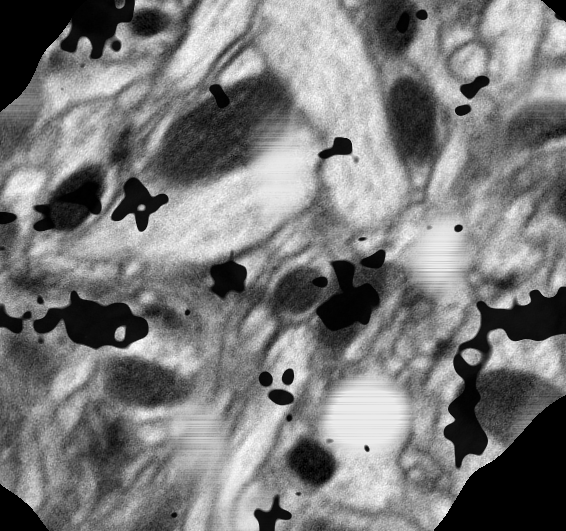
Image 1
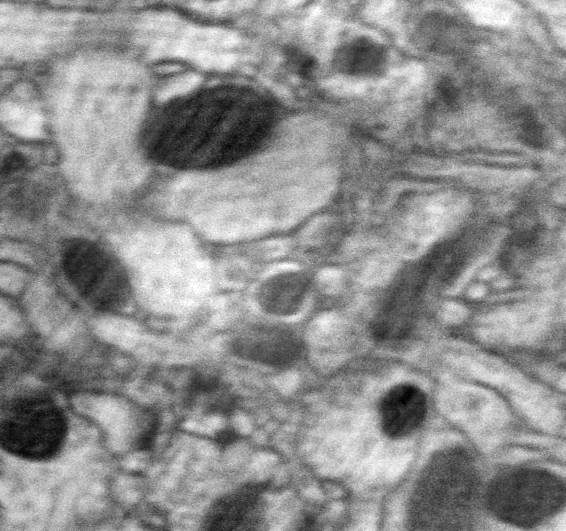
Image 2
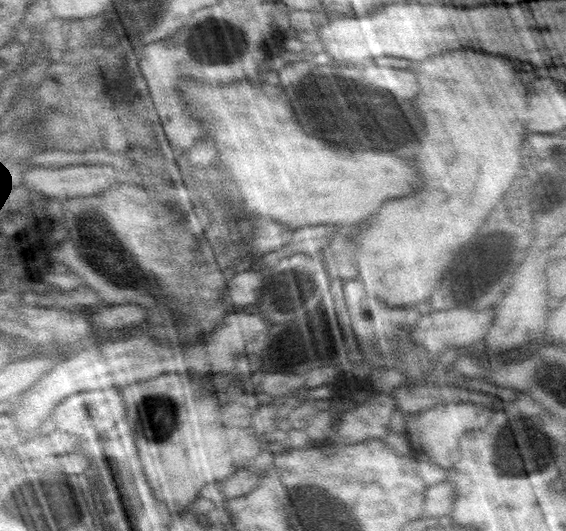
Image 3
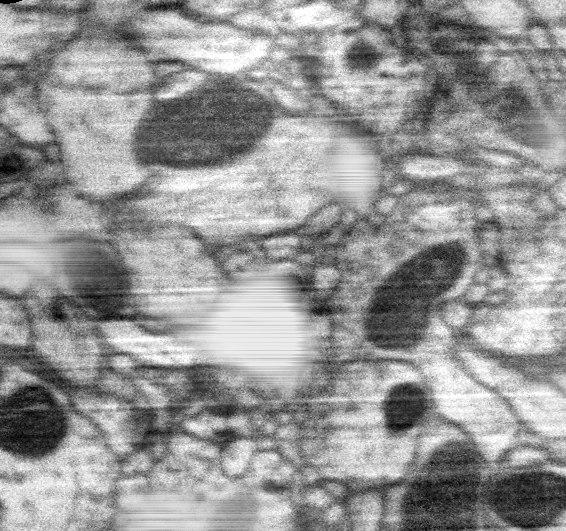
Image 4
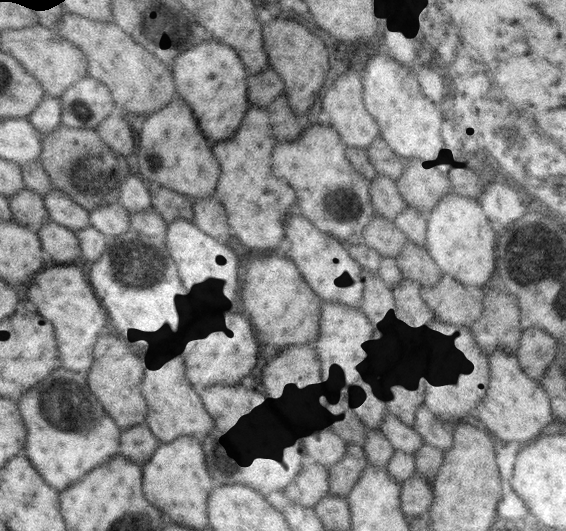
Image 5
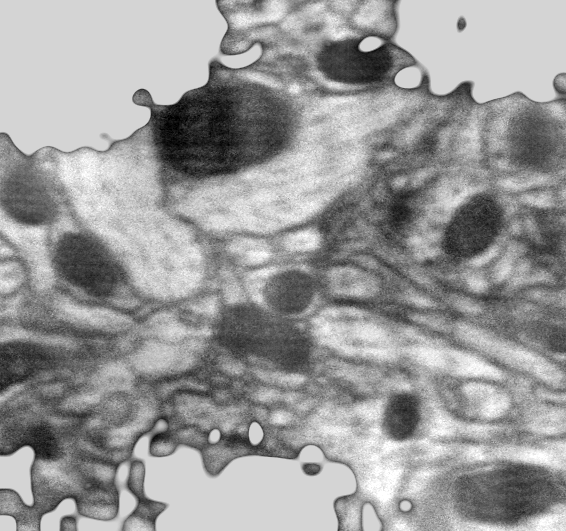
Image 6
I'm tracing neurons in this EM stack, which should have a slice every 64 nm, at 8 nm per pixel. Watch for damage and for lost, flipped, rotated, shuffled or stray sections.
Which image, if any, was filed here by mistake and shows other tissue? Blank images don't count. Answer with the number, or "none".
5

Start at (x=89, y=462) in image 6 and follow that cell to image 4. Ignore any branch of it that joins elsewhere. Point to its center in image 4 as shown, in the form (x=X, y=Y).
(x=131, y=493)

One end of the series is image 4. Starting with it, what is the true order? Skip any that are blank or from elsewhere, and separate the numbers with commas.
4, 2, 3, 1, 6

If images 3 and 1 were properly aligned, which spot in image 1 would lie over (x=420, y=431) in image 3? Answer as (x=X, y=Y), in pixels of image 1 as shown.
(x=498, y=266)

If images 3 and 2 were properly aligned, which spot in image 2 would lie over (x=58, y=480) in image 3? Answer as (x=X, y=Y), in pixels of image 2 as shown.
(x=509, y=470)

